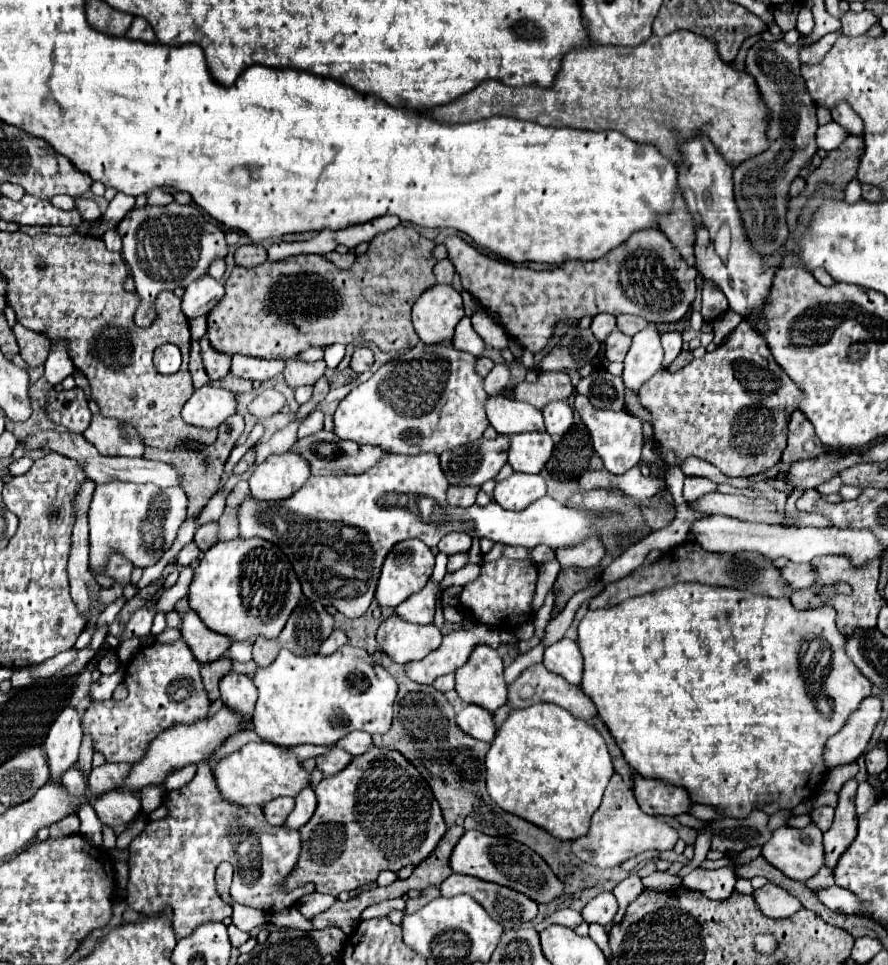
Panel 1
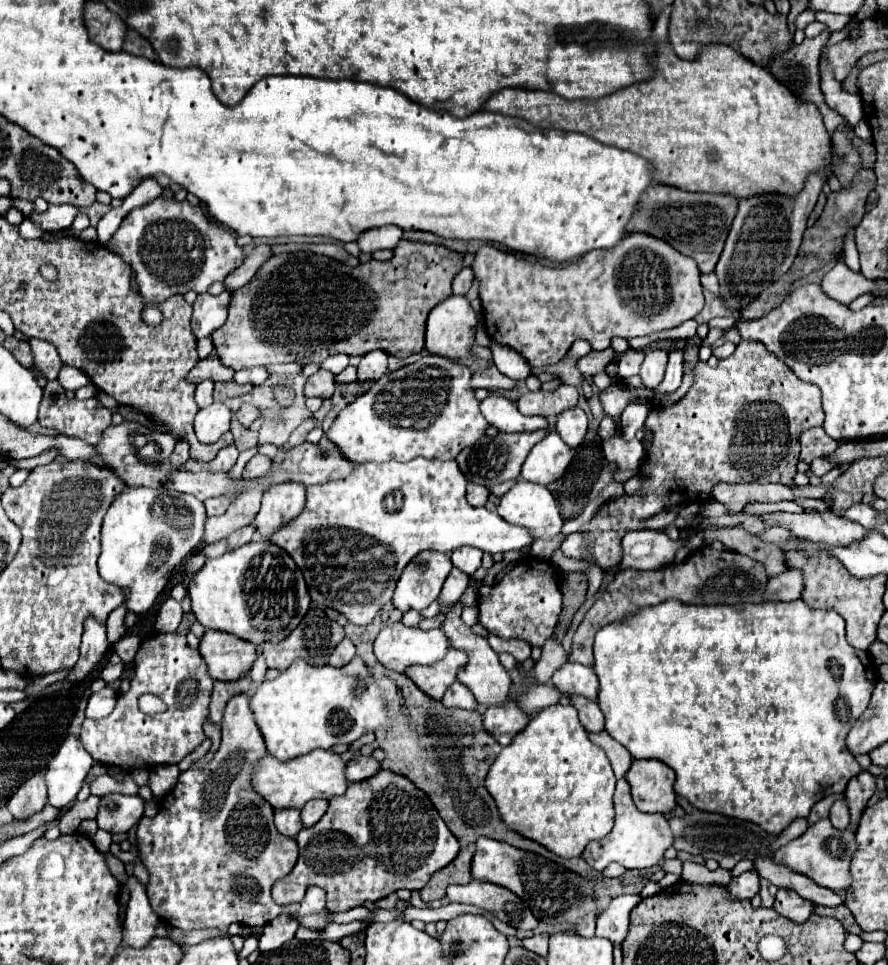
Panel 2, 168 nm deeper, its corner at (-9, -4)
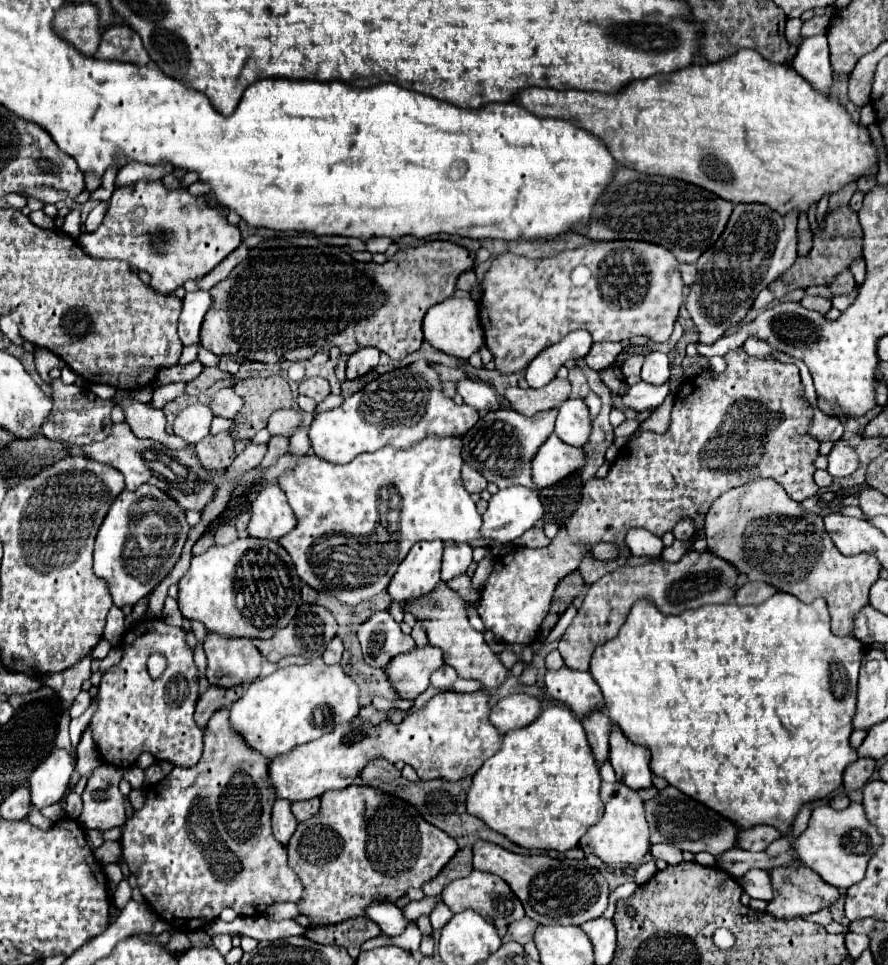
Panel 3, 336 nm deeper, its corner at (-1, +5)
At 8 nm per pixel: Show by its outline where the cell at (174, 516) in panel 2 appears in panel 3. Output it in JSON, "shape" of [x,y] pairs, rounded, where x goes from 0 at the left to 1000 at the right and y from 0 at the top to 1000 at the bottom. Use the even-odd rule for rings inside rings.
{"shape":[[[160,502],[153,510],[140,508],[128,518],[106,564],[106,595],[119,603],[128,628],[151,628],[194,593],[212,549],[209,533],[200,522],[169,502]]]}

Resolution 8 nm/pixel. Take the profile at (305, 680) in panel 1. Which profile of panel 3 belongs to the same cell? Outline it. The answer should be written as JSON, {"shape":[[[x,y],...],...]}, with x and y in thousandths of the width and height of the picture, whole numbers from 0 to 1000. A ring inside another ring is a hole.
{"shape":[[[354,684],[342,690],[315,692],[279,709],[275,721],[261,730],[259,752],[284,777],[306,788],[309,783],[324,781],[333,773],[365,763],[381,750],[394,748],[403,736],[403,711],[385,690],[369,690],[363,688],[363,684]]]}

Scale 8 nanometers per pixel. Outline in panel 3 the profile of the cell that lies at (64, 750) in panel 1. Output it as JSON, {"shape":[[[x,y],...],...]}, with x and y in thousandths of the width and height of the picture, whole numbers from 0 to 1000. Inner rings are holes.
{"shape":[[[61,777],[34,804],[34,831],[47,839],[70,829],[83,800],[83,785],[74,777]]]}

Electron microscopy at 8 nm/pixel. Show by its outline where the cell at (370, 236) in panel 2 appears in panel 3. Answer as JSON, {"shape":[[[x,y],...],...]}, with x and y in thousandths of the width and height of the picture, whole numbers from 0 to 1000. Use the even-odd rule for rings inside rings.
{"shape":[[[421,247],[421,249],[414,249],[414,251],[412,251],[412,259],[419,261],[419,263],[423,263],[423,261],[435,261],[439,253],[441,253],[439,247]]]}

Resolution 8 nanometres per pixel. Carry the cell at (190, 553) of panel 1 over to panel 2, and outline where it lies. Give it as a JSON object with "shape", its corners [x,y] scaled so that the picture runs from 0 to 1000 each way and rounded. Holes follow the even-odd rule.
{"shape":[[[243,561],[243,563],[239,563],[239,565],[232,565],[225,573],[230,575],[230,577],[234,577],[234,579],[239,579],[239,577],[245,577],[245,575],[250,575],[255,571],[255,561]]]}

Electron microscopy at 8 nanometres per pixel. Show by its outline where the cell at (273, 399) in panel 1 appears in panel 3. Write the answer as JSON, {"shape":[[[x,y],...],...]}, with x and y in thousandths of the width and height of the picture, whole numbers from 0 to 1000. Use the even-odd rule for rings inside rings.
{"shape":[[[250,402],[236,412],[234,421],[241,427],[241,431],[264,433],[268,429],[268,425],[273,423],[273,412],[268,412],[261,402]]]}

